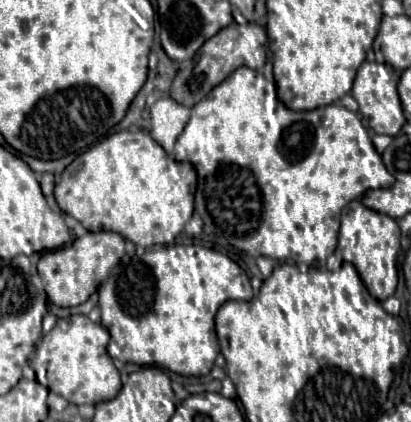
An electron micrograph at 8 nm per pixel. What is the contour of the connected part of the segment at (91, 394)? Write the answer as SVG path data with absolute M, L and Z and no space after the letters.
M88 316L60 318L56 326L43 334L36 345L30 365L38 382L50 392L60 394L70 404L96 404L114 398L120 392L120 372L106 352L110 334L102 324L94 324Z

